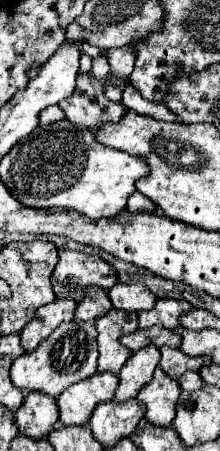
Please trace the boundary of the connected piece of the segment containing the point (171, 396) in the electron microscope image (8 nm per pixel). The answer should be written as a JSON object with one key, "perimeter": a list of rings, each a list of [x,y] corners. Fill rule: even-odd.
{"perimeter":[[[157,368],[151,382],[145,384],[137,394],[137,400],[145,406],[145,420],[153,426],[171,426],[179,394],[179,384]]]}

